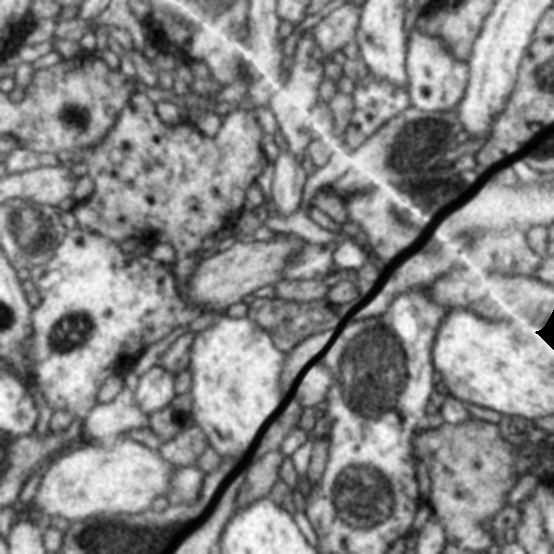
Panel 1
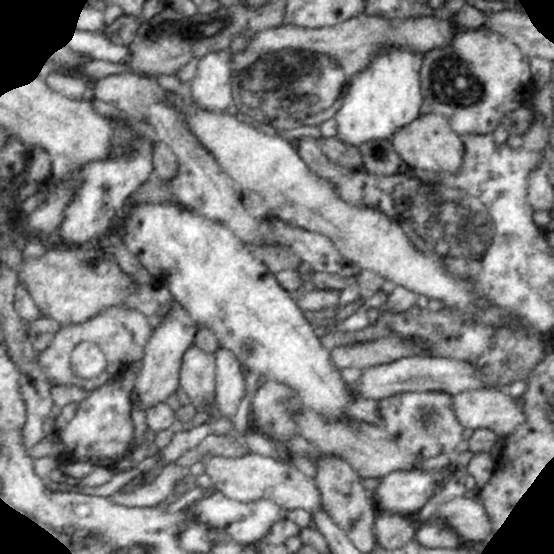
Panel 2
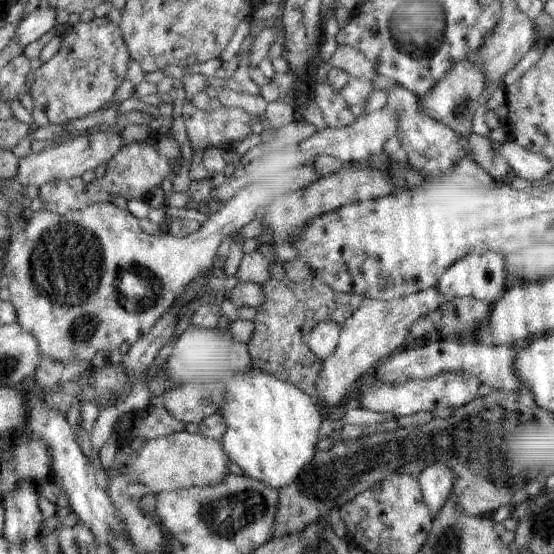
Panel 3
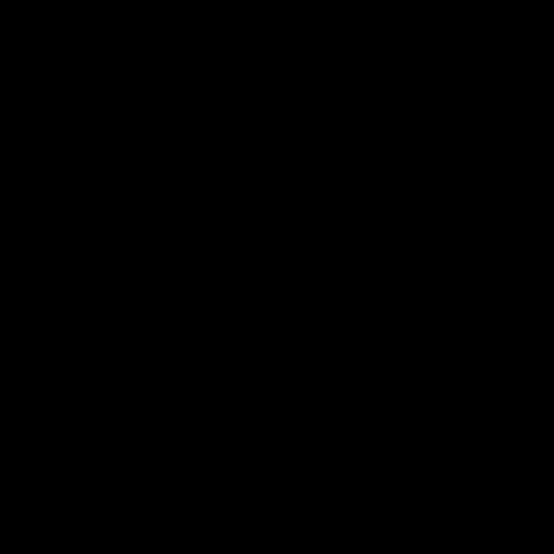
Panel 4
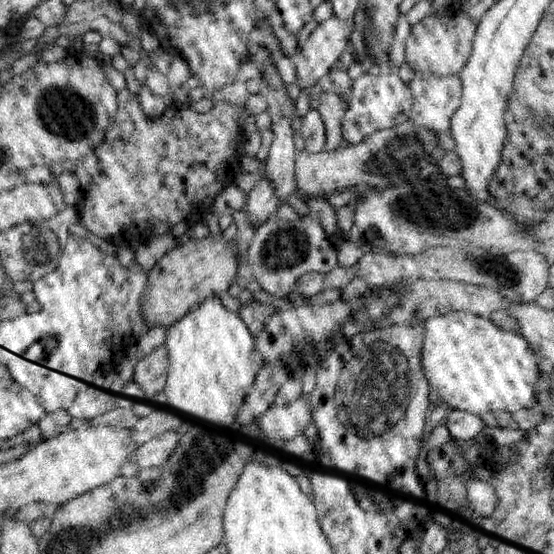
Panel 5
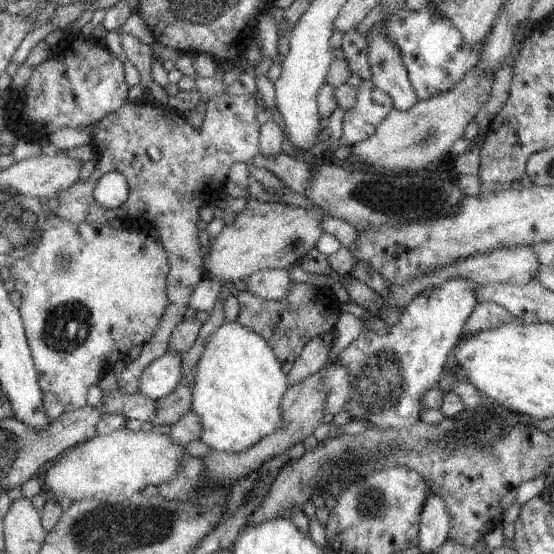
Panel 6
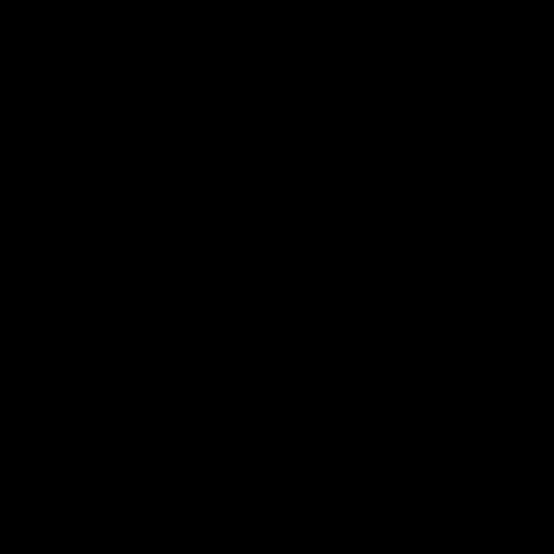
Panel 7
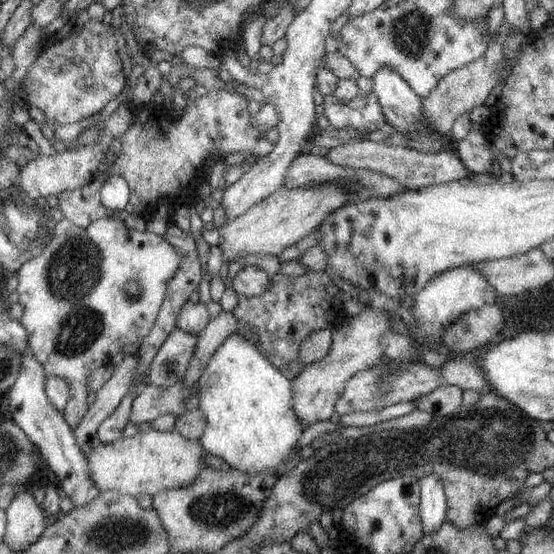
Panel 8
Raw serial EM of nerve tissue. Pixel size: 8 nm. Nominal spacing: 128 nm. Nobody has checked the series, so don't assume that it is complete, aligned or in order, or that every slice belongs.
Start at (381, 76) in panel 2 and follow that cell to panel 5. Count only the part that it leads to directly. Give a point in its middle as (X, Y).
(210, 369)

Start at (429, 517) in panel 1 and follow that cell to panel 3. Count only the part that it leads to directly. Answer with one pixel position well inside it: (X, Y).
(436, 479)

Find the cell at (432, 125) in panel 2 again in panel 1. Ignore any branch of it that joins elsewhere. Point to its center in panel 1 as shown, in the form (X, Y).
(91, 479)

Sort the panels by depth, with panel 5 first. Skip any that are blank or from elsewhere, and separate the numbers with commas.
5, 1, 6, 8, 3, 2

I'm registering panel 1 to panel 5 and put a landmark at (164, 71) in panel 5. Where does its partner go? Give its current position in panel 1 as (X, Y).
(170, 82)

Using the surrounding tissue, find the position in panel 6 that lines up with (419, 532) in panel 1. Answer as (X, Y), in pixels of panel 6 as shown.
(422, 535)

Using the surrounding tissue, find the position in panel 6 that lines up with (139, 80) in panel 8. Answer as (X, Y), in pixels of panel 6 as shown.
(143, 86)

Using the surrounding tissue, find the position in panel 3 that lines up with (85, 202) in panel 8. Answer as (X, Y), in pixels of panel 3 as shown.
(75, 197)

